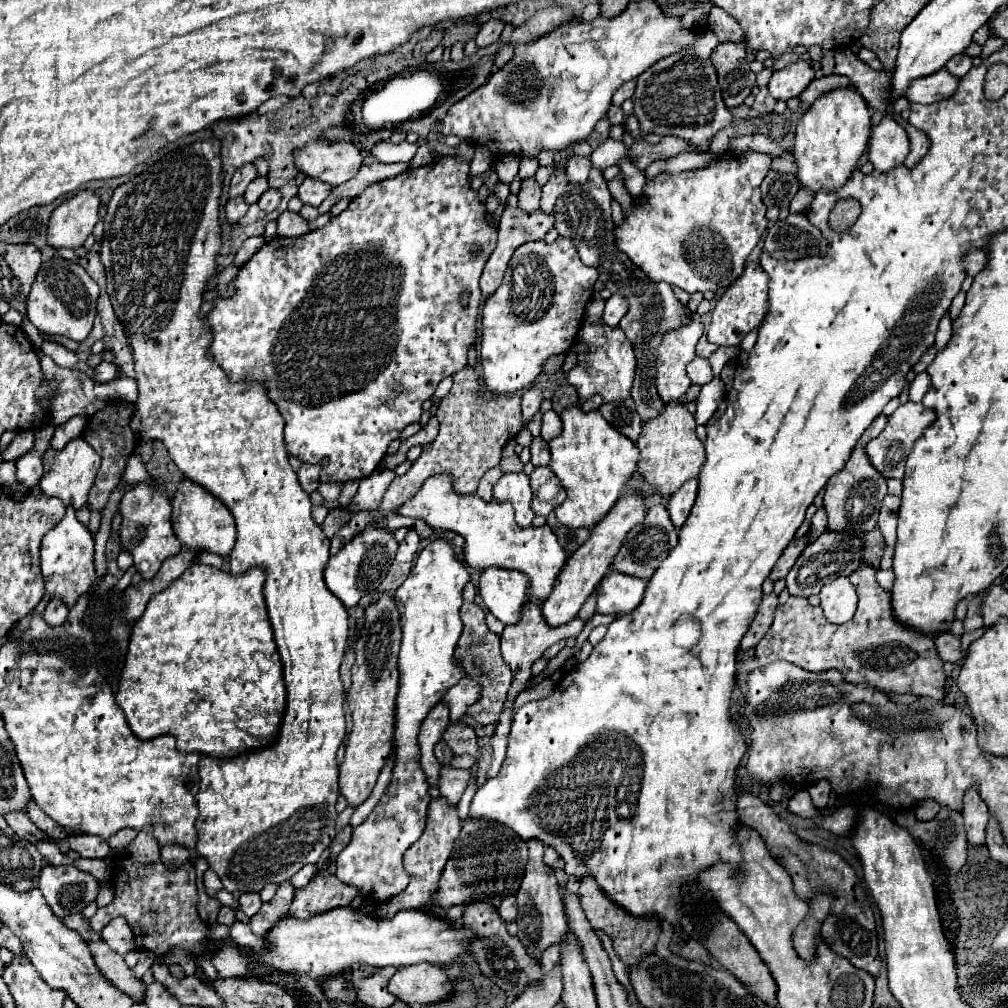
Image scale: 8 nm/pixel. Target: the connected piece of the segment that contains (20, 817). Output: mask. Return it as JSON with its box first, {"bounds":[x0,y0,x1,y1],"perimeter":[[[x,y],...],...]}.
{"bounds":[6,812,48,844],"perimeter":[[[12,812],[12,814],[6,818],[6,822],[8,822],[8,826],[18,834],[18,838],[28,840],[28,842],[32,842],[32,844],[42,842],[42,840],[48,838],[48,836],[46,836],[36,824],[32,824],[32,820],[30,820],[26,814],[22,814],[22,812]]]}

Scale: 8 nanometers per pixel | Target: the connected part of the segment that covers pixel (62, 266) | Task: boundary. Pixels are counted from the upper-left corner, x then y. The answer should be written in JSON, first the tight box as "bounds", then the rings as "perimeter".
{"bounds":[26,254,98,342],"perimeter":[[[58,254],[42,262],[38,276],[32,284],[32,290],[26,298],[26,318],[46,334],[60,334],[82,342],[94,324],[98,300],[98,284],[88,276],[88,272],[70,260],[60,258]]]}

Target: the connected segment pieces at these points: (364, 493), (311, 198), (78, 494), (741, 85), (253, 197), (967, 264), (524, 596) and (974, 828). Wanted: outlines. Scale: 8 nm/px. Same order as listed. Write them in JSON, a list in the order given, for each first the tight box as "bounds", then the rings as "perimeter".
[{"bounds":[340,470,394,512],"perimeter":[[[392,470],[374,472],[370,478],[360,480],[360,488],[358,488],[356,496],[352,498],[352,502],[348,506],[340,506],[340,508],[350,510],[350,512],[368,512],[368,510],[376,512],[376,510],[380,510],[382,496],[392,480],[394,480]]]},{"bounds":[298,178,332,206],"perimeter":[[[306,178],[300,188],[298,188],[298,198],[302,200],[302,204],[308,204],[308,206],[320,206],[324,202],[324,198],[330,194],[332,186],[326,184],[326,182],[320,182],[320,180],[312,180],[312,178]]]},{"bounds":[36,438,100,510],"perimeter":[[[74,438],[66,444],[64,450],[48,448],[42,454],[42,462],[44,462],[44,474],[36,488],[40,488],[46,496],[56,496],[56,498],[64,500],[64,504],[70,504],[76,510],[82,508],[88,500],[88,492],[90,492],[94,478],[98,474],[98,468],[100,468],[100,456],[94,452],[94,448],[84,438]]]},{"bounds":[710,42,756,108],"perimeter":[[[722,42],[710,56],[718,84],[722,90],[724,104],[728,108],[744,104],[746,96],[752,92],[756,84],[756,74],[750,70],[746,62],[746,44],[744,42]]]},{"bounds":[244,176,268,204],"perimeter":[[[258,176],[256,180],[250,182],[250,186],[246,188],[246,194],[244,194],[244,200],[248,204],[254,204],[258,202],[258,198],[268,190],[268,178],[266,176]]]},{"bounds":[964,252,988,276],"perimeter":[[[968,252],[968,256],[964,256],[964,268],[968,272],[968,276],[976,276],[978,272],[982,272],[988,264],[988,254],[982,252]]]},{"bounds":[480,568,528,624],"perimeter":[[[488,568],[480,576],[480,596],[488,612],[492,612],[502,624],[518,624],[520,612],[528,598],[528,576],[504,568]]]},{"bounds":[964,788,988,846],"perimeter":[[[972,788],[964,796],[964,828],[968,834],[968,842],[972,846],[984,846],[986,844],[986,824],[988,824],[988,806],[984,800],[980,800],[978,792]]]}]

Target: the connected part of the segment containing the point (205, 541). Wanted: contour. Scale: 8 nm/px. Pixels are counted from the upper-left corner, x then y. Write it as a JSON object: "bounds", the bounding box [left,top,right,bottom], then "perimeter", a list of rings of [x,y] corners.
{"bounds":[172,478,236,556],"perimeter":[[[182,478],[174,498],[172,498],[172,526],[174,532],[178,536],[178,540],[182,542],[182,546],[186,548],[200,548],[218,556],[230,556],[232,548],[234,548],[234,540],[236,540],[236,528],[234,528],[234,518],[230,514],[230,510],[226,508],[226,504],[222,504],[222,500],[218,500],[214,494],[206,492],[206,488],[202,488],[200,484]]]}

